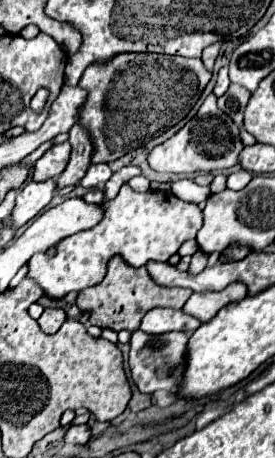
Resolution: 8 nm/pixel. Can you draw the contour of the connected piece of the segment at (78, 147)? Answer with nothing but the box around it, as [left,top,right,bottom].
[56,124,92,190]

